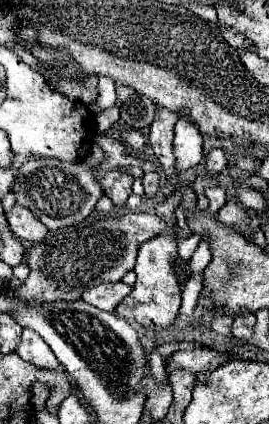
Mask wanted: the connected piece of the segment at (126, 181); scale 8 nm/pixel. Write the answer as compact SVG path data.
M121 169L112 171L98 170L95 177L103 189L103 195L109 197L113 201L115 209L125 207L129 195L131 195L131 185L133 185L133 177L127 175Z

